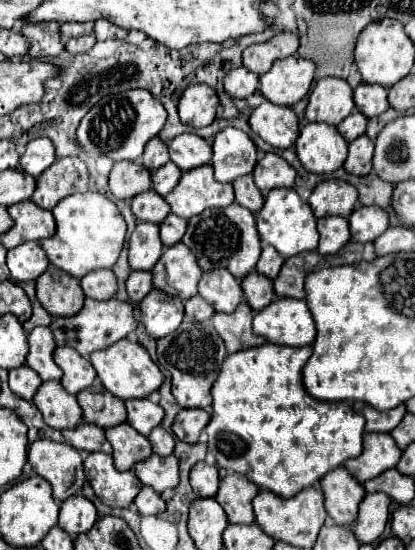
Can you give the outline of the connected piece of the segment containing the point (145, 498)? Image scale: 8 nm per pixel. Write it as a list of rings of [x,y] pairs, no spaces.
[[[141,487],[133,503],[137,505],[141,515],[159,515],[165,511],[165,501],[155,489],[149,489],[149,487]]]

